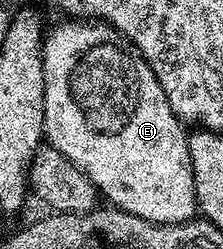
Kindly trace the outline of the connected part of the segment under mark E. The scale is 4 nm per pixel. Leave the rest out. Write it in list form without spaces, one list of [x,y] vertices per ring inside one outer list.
[[[61,20],[57,27],[50,29],[45,35],[45,138],[48,145],[54,146],[77,170],[82,170],[96,184],[98,191],[110,198],[112,205],[118,210],[126,210],[129,214],[139,216],[148,222],[187,222],[198,213],[197,193],[195,192],[195,176],[191,168],[191,152],[189,151],[189,134],[186,123],[175,116],[171,104],[167,100],[167,92],[163,92],[163,84],[151,72],[151,64],[131,44],[126,34],[121,33],[108,22],[100,20]]]

